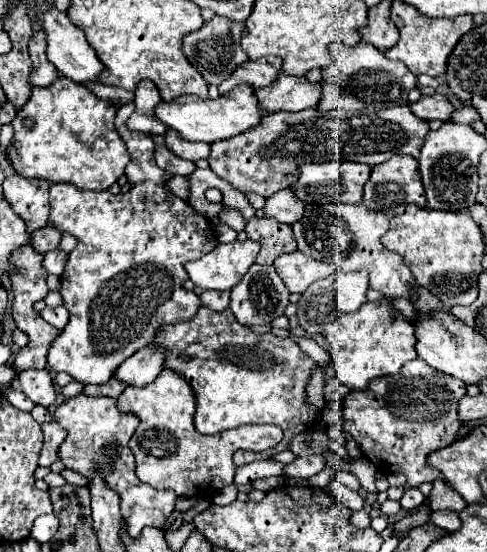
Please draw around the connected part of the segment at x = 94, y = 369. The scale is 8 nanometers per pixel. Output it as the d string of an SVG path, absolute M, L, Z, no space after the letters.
M133 103L123 105L117 111L115 127L127 149L131 153L131 161L127 165L125 175L133 185L125 195L113 195L109 191L81 191L69 183L51 185L51 215L53 223L77 237L77 247L69 253L65 271L61 275L61 297L69 311L69 323L59 333L59 337L51 343L47 365L53 371L65 371L75 381L81 383L105 383L113 377L117 367L131 357L141 347L153 343L161 325L191 321L201 307L197 293L187 293L183 289L183 281L187 281L185 263L193 259L201 259L209 251L215 249L213 225L195 213L195 209L181 201L167 189L167 181L157 179L157 175L165 175L153 161L155 143L151 135L141 131L131 131L127 127L127 119L133 113Z

